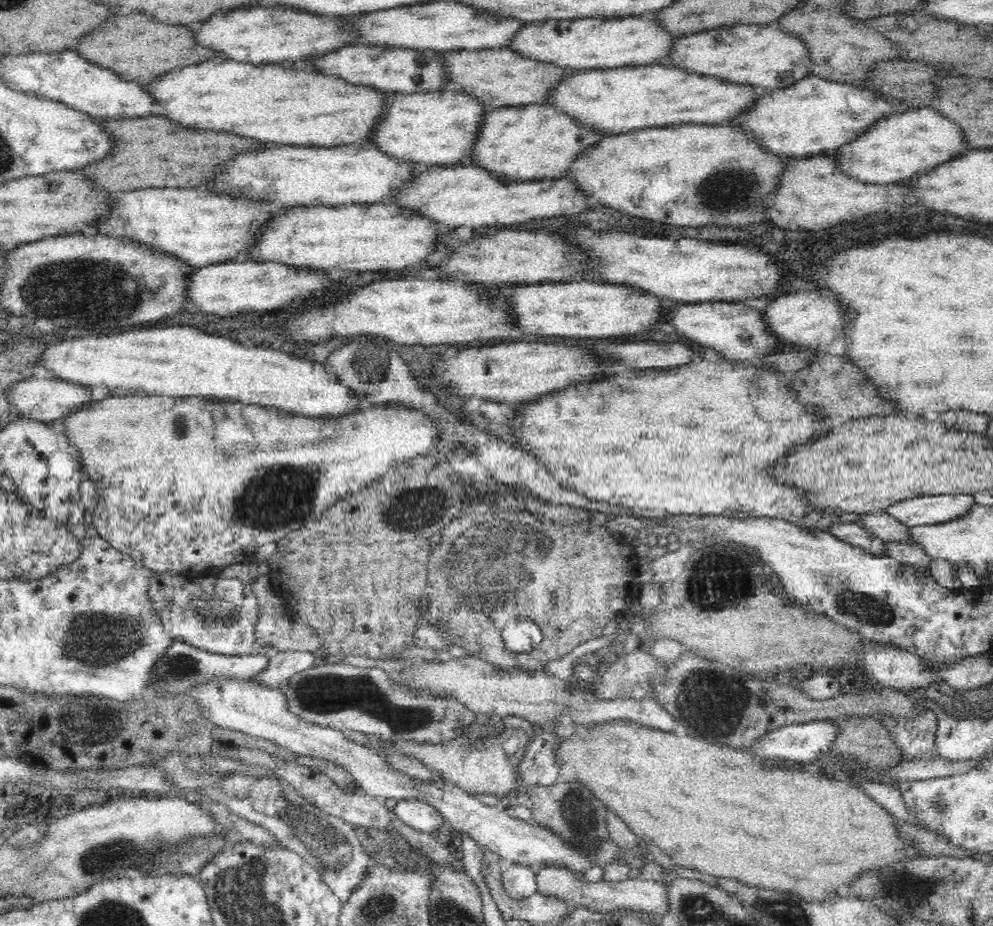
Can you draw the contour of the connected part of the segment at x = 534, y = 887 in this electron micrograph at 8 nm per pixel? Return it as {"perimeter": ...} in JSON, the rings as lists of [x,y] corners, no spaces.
{"perimeter":[[[507,863],[504,865],[502,882],[508,896],[522,900],[538,890],[537,876],[536,870],[528,865]]]}

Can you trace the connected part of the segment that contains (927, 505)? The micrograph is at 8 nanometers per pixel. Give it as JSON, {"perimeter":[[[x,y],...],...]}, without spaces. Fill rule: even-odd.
{"perimeter":[[[970,494],[923,496],[900,501],[885,511],[912,528],[962,518],[975,504]]]}

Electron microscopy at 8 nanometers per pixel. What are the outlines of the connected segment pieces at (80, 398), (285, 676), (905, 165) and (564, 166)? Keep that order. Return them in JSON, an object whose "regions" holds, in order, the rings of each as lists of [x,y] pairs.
{"regions":[[[[58,378],[36,380],[24,380],[20,384],[16,384],[11,388],[10,399],[11,403],[19,406],[20,412],[23,413],[23,418],[57,422],[68,418],[70,415],[77,414],[84,407],[96,402],[92,400],[92,386],[80,385],[71,381],[62,381]]],[[[282,650],[270,657],[270,664],[266,670],[254,675],[252,679],[263,681],[274,688],[279,687],[280,682],[288,681],[294,674],[314,667],[314,654],[307,650]]],[[[928,106],[910,108],[903,114],[892,115],[890,119],[876,123],[854,143],[827,154],[838,157],[842,167],[856,180],[890,184],[927,174],[944,163],[950,163],[952,159],[966,155],[970,150],[970,140],[967,140],[966,132],[960,125],[940,114],[935,107]]],[[[542,103],[497,107],[487,112],[486,122],[475,144],[474,159],[467,164],[488,169],[507,182],[540,180],[545,177],[561,179],[570,174],[576,159],[582,159],[592,147],[610,135],[607,129],[592,128],[576,120],[570,112]]]]}

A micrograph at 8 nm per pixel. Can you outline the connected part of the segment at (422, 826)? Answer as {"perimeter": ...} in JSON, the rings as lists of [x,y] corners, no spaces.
{"perimeter":[[[416,798],[398,801],[394,811],[402,822],[419,832],[437,832],[446,821],[430,803]]]}

